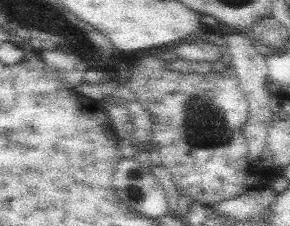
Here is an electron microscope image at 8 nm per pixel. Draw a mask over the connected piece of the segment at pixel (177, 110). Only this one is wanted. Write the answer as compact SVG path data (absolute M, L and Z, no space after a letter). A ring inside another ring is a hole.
M158 55L144 57L144 59L140 60L140 63L136 63L136 67L134 67L132 71L132 77L130 77L130 81L128 81L128 87L131 89L131 92L136 95L136 98L138 98L137 101L140 102L144 108L147 108L148 112L151 114L153 122L152 145L158 147L161 166L171 175L176 187L180 188L179 191L181 195L189 195L193 201L200 201L200 203L204 203L204 205L208 207L220 203L220 201L239 196L249 189L246 183L250 171L249 146L244 136L244 127L250 116L250 108L247 97L240 88L235 70L232 67L226 67L222 72L216 73L213 70L203 74L196 72L181 73L170 70L166 66L166 62L166 59L160 59Z

